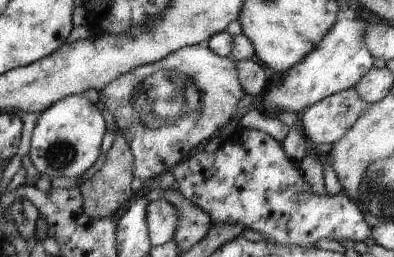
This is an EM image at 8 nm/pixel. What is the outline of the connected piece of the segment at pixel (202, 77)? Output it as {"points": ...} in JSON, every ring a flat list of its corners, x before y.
{"points":[[207,43,179,48,172,54,151,65,138,67,134,71,119,76,108,83,99,92,106,110,115,118,115,125,121,130,130,146,133,157,133,173,145,183,159,178,170,171,175,164,202,148,211,138,227,126,226,122,234,117,236,106,244,96,245,89,239,81,239,73,235,61,229,56,221,57,212,52]]}

